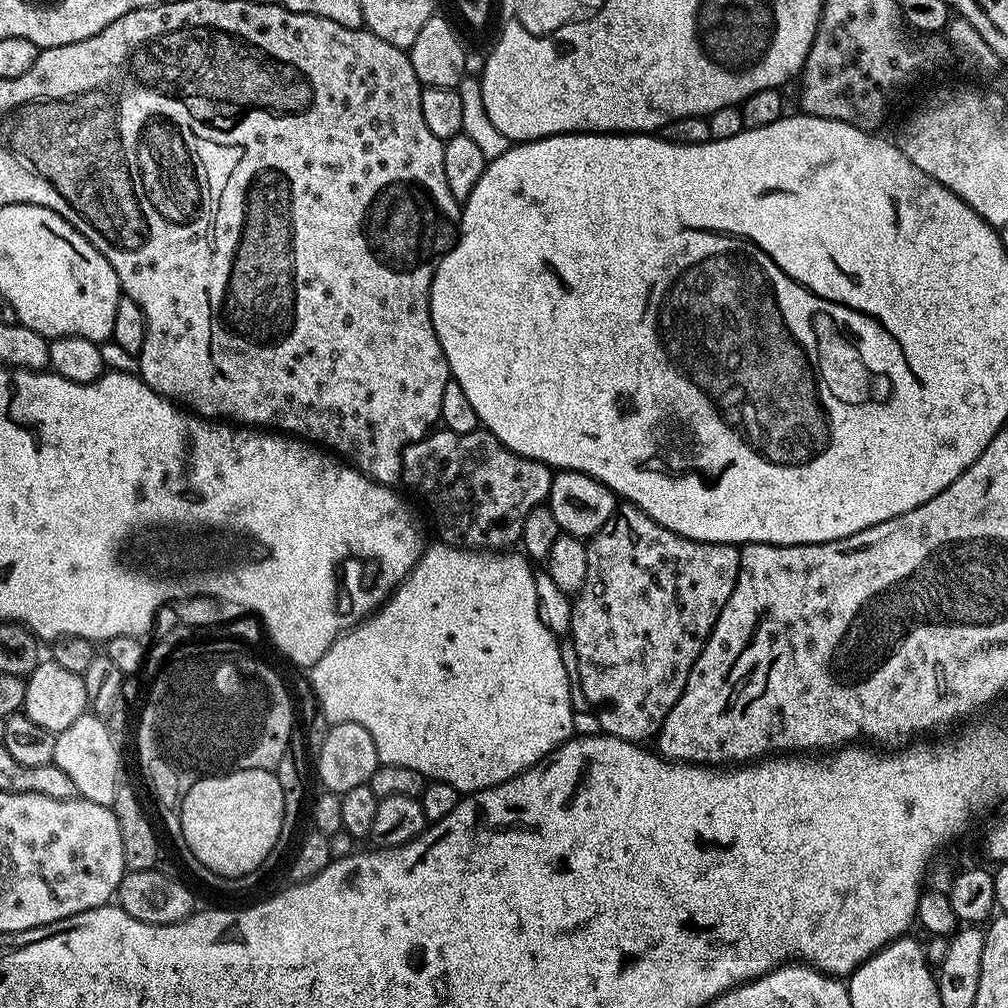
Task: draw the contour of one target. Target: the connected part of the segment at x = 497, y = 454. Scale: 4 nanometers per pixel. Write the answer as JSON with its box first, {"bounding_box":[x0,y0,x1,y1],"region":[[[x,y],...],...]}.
{"bounding_box":[402,430,553,550],"region":[[[436,430],[431,434],[419,440],[416,444],[411,444],[404,452],[404,466],[402,469],[403,483],[408,483],[422,499],[428,503],[430,511],[436,515],[436,524],[440,527],[440,532],[445,541],[450,544],[457,545],[462,548],[471,548],[473,550],[508,550],[513,547],[514,541],[524,530],[524,519],[529,510],[537,508],[538,505],[547,501],[550,494],[550,486],[552,485],[553,469],[547,464],[538,462],[537,460],[527,460],[525,456],[519,456],[516,452],[511,452],[509,448],[505,448],[502,442],[498,442],[498,438],[494,438],[494,434],[477,430],[470,434],[454,434],[447,430]]]}

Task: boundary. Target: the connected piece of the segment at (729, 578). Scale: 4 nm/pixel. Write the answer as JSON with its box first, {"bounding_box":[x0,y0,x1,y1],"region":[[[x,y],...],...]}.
{"bounding_box":[570,502,740,742],"region":[[[627,502],[621,503],[617,507],[616,513],[613,514],[609,520],[597,530],[593,536],[587,541],[588,545],[588,557],[586,558],[586,582],[580,587],[578,595],[575,597],[574,603],[572,605],[572,625],[570,631],[570,639],[572,638],[572,648],[576,651],[576,668],[574,664],[574,672],[580,675],[580,684],[578,680],[578,692],[585,696],[588,699],[588,704],[590,707],[596,711],[596,720],[601,724],[603,731],[610,736],[617,736],[623,740],[631,740],[633,742],[648,742],[648,740],[659,733],[660,728],[666,722],[666,714],[670,714],[672,707],[678,702],[678,698],[682,698],[682,690],[686,690],[686,682],[690,678],[690,670],[694,666],[694,662],[698,658],[698,654],[702,654],[702,650],[706,646],[708,641],[708,636],[712,633],[712,627],[718,622],[720,617],[720,612],[726,606],[726,602],[730,598],[730,594],[734,590],[736,585],[736,579],[738,578],[738,570],[740,569],[740,548],[735,544],[707,544],[701,540],[691,540],[685,536],[679,536],[677,532],[671,532],[666,530],[658,522],[654,522],[654,518],[650,518],[641,508],[636,507],[635,504],[630,504]]]}

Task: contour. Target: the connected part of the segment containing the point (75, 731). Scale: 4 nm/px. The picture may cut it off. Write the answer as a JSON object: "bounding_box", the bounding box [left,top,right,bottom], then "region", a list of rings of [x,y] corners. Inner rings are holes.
{"bounding_box":[52,714,122,806],"region":[[[83,714],[70,726],[55,733],[52,759],[74,782],[77,793],[83,799],[109,806],[114,802],[114,794],[122,782],[120,776],[120,752],[116,749],[116,740],[112,732],[103,724],[99,715]]]}

